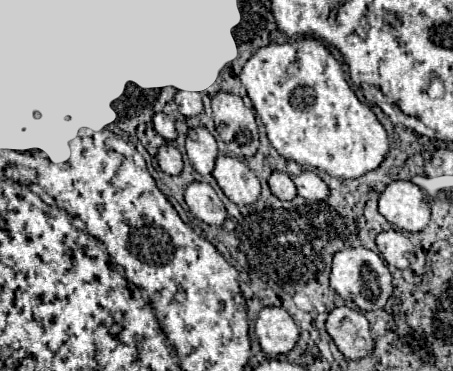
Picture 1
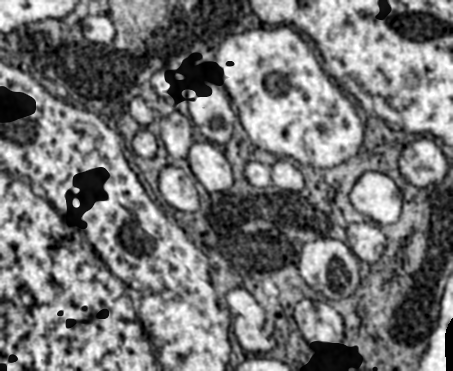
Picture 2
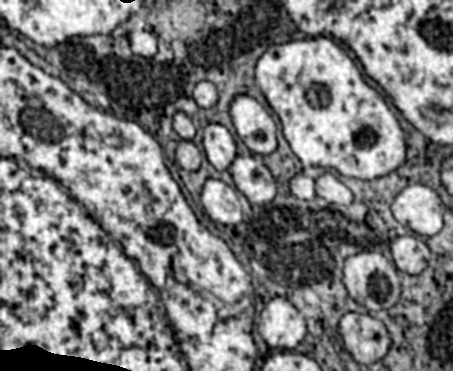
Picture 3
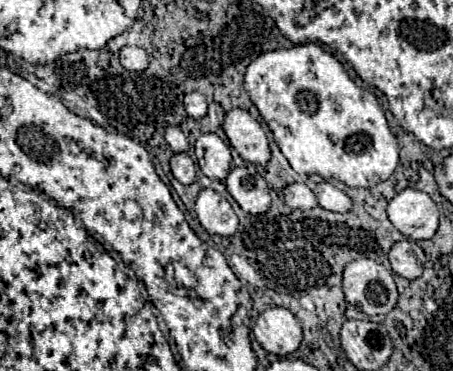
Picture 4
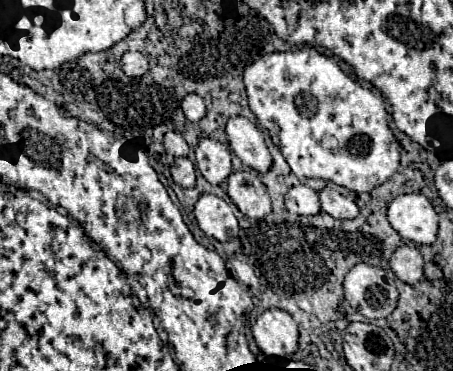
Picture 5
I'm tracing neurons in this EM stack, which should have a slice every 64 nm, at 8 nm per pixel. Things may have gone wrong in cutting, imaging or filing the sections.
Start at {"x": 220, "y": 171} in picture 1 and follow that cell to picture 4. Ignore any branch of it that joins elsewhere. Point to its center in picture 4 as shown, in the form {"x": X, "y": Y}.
{"x": 248, "y": 190}

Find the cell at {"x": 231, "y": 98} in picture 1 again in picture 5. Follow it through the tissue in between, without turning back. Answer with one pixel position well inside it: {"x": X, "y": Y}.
{"x": 246, "y": 140}

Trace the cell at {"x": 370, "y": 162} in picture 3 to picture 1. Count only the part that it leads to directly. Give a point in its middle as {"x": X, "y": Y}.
{"x": 300, "y": 90}

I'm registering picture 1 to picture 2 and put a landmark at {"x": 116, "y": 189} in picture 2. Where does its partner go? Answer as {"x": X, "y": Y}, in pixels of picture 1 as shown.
{"x": 147, "y": 210}

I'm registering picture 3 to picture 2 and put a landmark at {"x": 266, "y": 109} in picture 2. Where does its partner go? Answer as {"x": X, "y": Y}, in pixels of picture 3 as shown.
{"x": 306, "y": 118}

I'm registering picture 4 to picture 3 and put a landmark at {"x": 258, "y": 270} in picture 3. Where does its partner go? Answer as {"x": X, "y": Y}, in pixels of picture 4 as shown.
{"x": 253, "y": 277}

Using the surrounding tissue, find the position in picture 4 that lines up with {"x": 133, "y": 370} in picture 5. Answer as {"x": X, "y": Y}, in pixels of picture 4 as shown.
{"x": 135, "y": 368}

